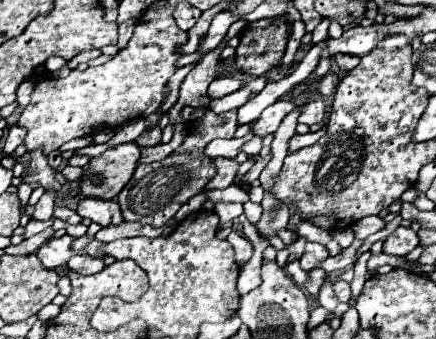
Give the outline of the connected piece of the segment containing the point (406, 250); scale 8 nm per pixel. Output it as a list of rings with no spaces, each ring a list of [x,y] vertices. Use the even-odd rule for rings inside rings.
[[[396,228],[386,240],[384,240],[384,254],[394,254],[394,256],[406,256],[410,254],[416,246],[420,244],[418,234],[412,228]]]

